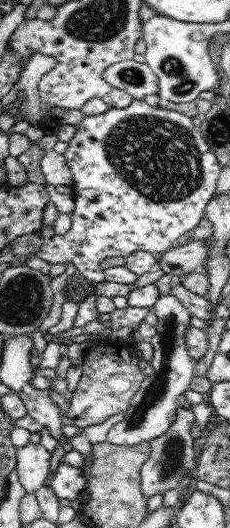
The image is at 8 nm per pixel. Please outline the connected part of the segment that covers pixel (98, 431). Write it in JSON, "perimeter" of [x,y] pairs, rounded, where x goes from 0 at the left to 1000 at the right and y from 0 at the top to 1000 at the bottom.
{"perimeter":[[[535,782],[496,786],[435,803],[361,811],[357,818],[330,822],[322,828],[291,830],[291,837],[317,845],[317,850],[348,854],[370,864],[370,879],[357,884],[370,905],[391,905],[387,890],[396,888],[396,875],[404,873],[396,848],[417,839],[461,835],[461,824],[470,822],[470,816],[535,792]]]}

